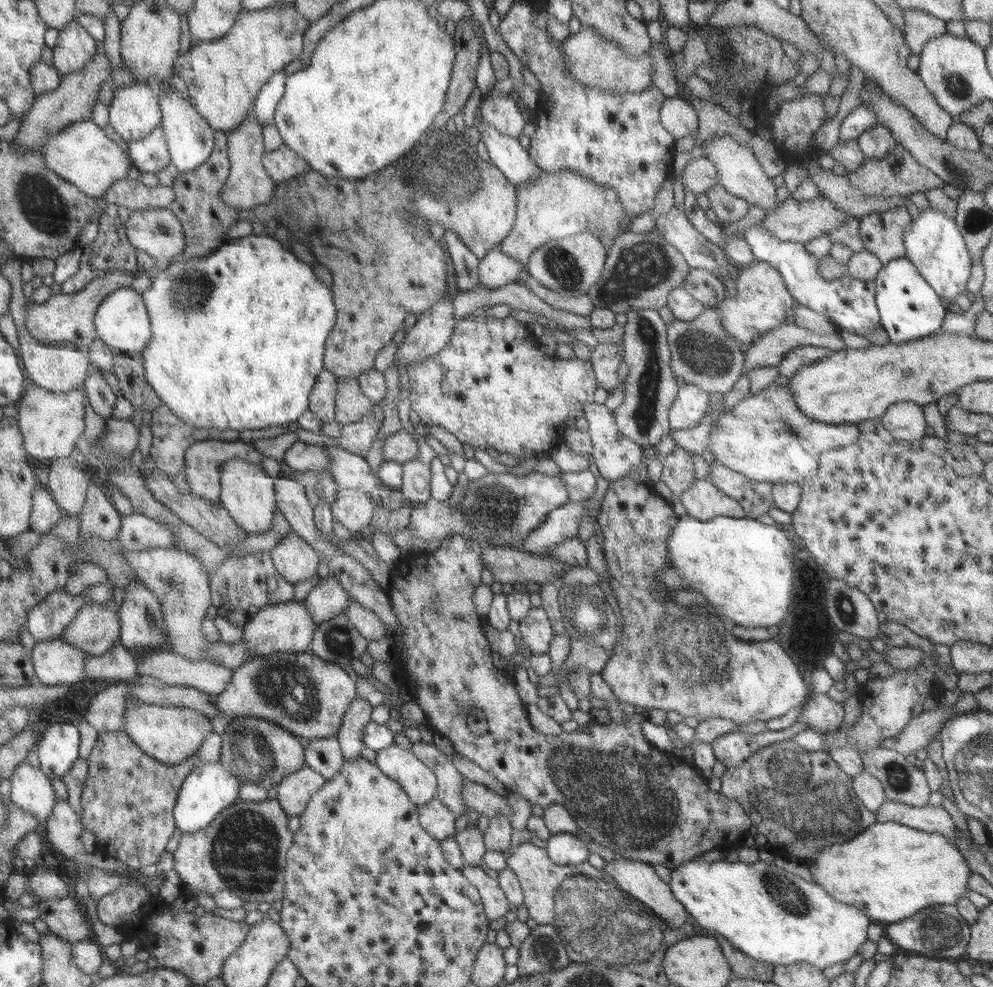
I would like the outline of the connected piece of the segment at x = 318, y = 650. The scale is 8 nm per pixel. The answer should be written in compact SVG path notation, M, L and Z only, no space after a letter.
M342 614L317 626L312 638L311 654L321 660L346 667L367 652L368 644L369 641L363 633L352 626L347 617Z

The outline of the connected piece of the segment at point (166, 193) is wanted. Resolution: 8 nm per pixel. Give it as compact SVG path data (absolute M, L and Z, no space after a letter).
M132 179L118 180L104 194L106 202L126 206L132 210L152 210L152 208L169 208L178 198L176 187L156 185L146 186L142 181Z

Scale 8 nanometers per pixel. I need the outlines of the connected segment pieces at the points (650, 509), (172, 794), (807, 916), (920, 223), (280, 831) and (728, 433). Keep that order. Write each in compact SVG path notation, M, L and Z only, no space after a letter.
M628 476L609 482L597 524L602 538L601 548L611 573L608 583L622 611L624 631L600 676L611 686L619 701L646 710L676 711L685 718L695 718L699 721L693 738L696 743L711 743L715 738L735 731L737 725L766 722L802 709L808 700L808 684L804 682L798 665L778 642L768 640L754 644L739 640L726 630L730 624L710 614L707 608L698 604L683 607L670 600L673 590L663 586L655 576L672 563L668 558L668 539L676 522L678 518L672 512L672 506L654 494L649 484L638 483Z
M126 731L101 732L88 758L89 774L81 794L82 820L86 830L96 835L96 842L104 846L106 857L118 859L132 868L158 865L168 840L176 830L175 807L179 791L186 778L198 765L196 757L182 760L180 764L162 764L155 757L148 756Z
M764 857L759 862L753 864L747 864L746 862L727 862L726 859L718 860L717 862L705 862L704 860L693 859L689 862L684 862L680 867L671 869L670 878L671 891L675 893L675 896L685 906L687 911L691 913L693 920L700 925L704 930L710 930L710 932L716 932L716 934L722 934L728 942L732 943L734 948L748 954L758 960L758 962L764 962L771 965L790 965L794 963L808 963L818 968L826 968L837 962L845 962L858 952L858 947L866 942L866 930L870 926L870 917L862 912L854 905L844 904L842 901L837 901L828 895L828 891L824 887L820 887L819 884L812 882L810 879L804 879L796 874L792 874L778 866L774 866L772 863L766 860Z
M928 206L920 209L920 214L910 224L910 231L905 233L907 258L916 266L916 270L925 281L941 296L954 302L962 293L971 274L972 257L967 250L960 228L954 218L945 215L938 209Z
M278 799L238 800L216 815L211 826L182 833L173 856L183 894L192 899L197 892L214 896L216 891L227 890L244 901L258 904L281 900L287 852L295 842L289 819Z
M772 384L760 394L750 395L741 400L730 410L716 417L716 427L712 428L708 448L716 462L744 475L746 478L772 484L796 483L802 484L804 479L813 477L819 470L819 456L826 451L856 444L862 438L862 432L857 424L828 424L812 420L806 413L800 411L794 399L794 393L789 386Z

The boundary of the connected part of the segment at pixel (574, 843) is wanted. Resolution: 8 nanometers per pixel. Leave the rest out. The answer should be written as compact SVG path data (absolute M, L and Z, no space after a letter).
M570 833L551 834L547 840L547 854L556 865L578 865L588 862L590 850L584 840Z

